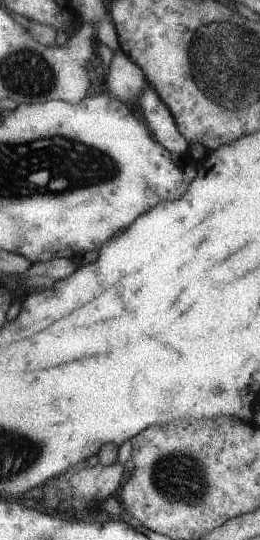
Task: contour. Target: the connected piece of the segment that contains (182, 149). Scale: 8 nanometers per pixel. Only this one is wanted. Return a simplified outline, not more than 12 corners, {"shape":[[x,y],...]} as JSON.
{"shape":[[146,87],[137,106],[152,136],[173,154],[188,154],[188,142],[172,113]]}

